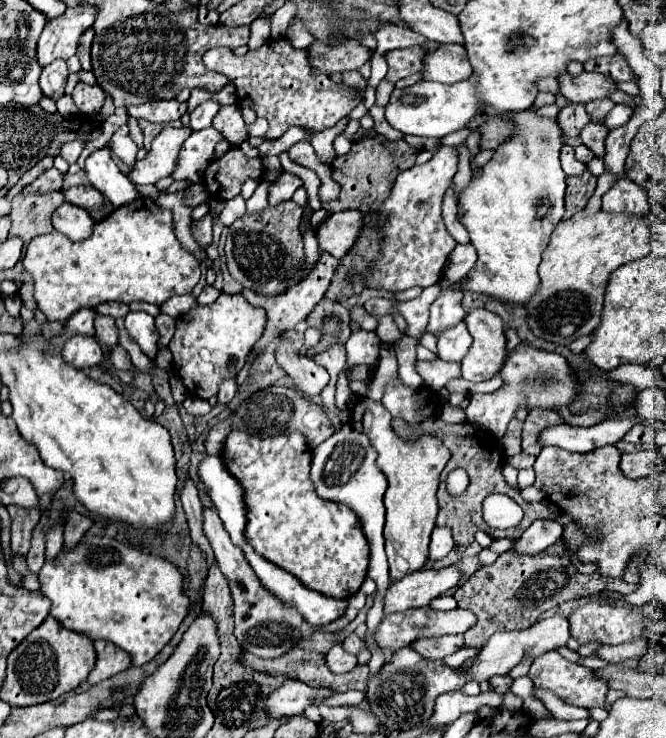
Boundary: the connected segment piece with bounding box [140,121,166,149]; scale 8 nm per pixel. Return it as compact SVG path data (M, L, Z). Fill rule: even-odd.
M140 121L140 127L142 127L144 135L144 147L146 147L146 149L150 147L150 141L152 141L165 126L166 124L156 124L148 123L148 121Z

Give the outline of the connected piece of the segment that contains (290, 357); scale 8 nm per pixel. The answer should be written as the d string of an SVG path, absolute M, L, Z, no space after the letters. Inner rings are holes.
M282 339L276 347L278 365L296 381L296 387L306 395L318 395L330 381L324 367L316 365L312 359L302 355L290 341Z

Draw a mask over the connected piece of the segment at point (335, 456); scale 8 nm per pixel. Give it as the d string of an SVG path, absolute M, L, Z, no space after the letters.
M344 425L340 431L336 431L330 439L326 439L324 443L320 443L318 447L314 447L314 457L312 457L312 481L316 485L316 493L322 499L328 501L336 501L336 503L344 503L350 509L354 509L354 513L362 519L362 529L364 535L368 539L370 545L370 567L368 567L368 577L374 579L376 583L376 599L374 605L368 609L368 619L366 619L366 645L371 653L369 669L371 674L376 674L385 663L385 656L376 639L374 633L384 617L382 613L382 599L384 593L390 585L390 575L388 575L388 561L386 561L386 553L384 553L384 537L382 537L382 527L384 527L384 503L382 497L386 493L388 487L388 479L384 477L384 473L376 467L376 451L370 445L368 437L364 437L364 433L352 429L350 425Z

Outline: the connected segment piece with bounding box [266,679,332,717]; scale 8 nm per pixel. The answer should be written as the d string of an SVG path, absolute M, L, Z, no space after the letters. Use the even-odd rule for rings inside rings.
M288 679L282 687L268 695L266 711L268 717L282 717L282 715L298 715L306 705L312 705L316 695L332 695L330 689L312 689L302 681Z

